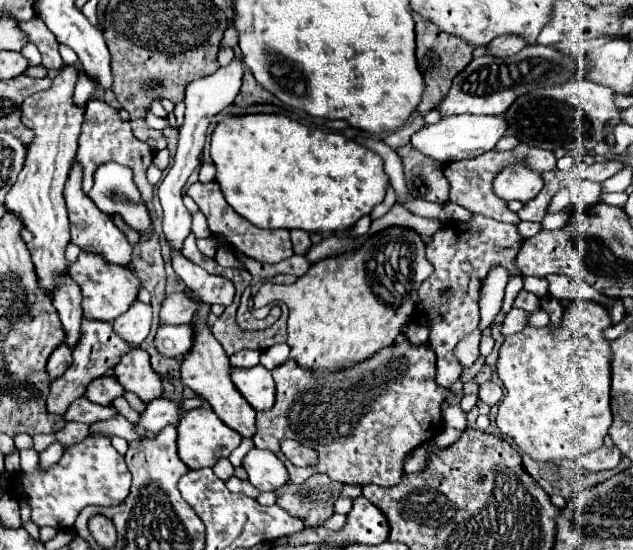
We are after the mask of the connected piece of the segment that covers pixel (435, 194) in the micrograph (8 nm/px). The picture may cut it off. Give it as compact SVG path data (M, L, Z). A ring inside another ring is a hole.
M411 143L397 149L397 155L403 161L403 173L407 189L413 197L423 197L435 203L449 201L449 183L441 171L443 163L421 155Z

